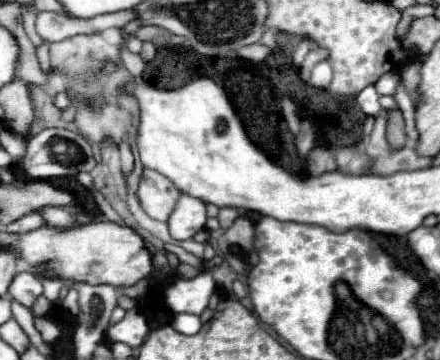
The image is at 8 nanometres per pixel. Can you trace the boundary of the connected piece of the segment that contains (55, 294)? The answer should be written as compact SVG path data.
M41 278L41 282L43 282L43 286L45 286L43 296L49 298L51 302L55 302L55 300L59 298L59 290L61 290L65 284L69 284L69 282L65 282L65 280L55 280L55 278Z

